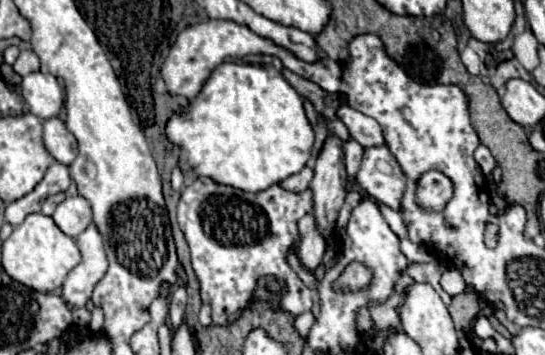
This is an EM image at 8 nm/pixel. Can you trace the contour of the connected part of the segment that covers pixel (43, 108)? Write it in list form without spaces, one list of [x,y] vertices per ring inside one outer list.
[[[32,72],[24,76],[20,88],[28,110],[38,118],[46,120],[60,114],[60,108],[64,104],[64,94],[58,80],[52,74]]]

